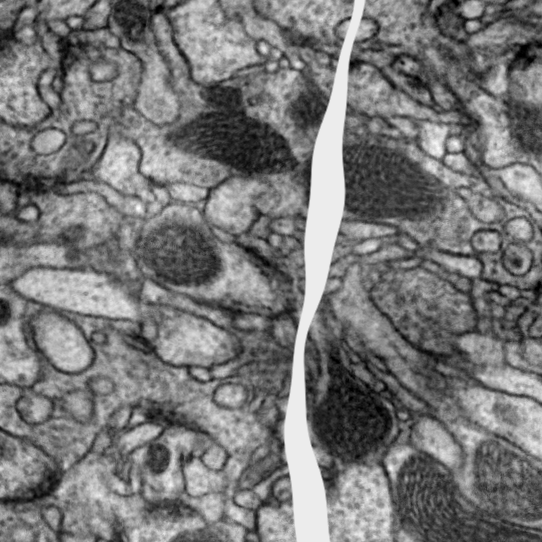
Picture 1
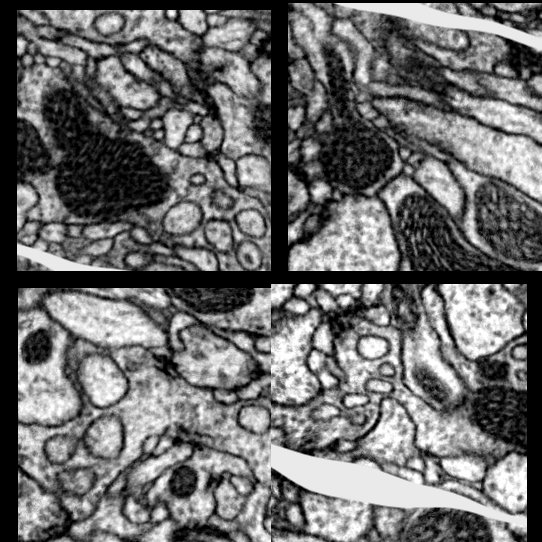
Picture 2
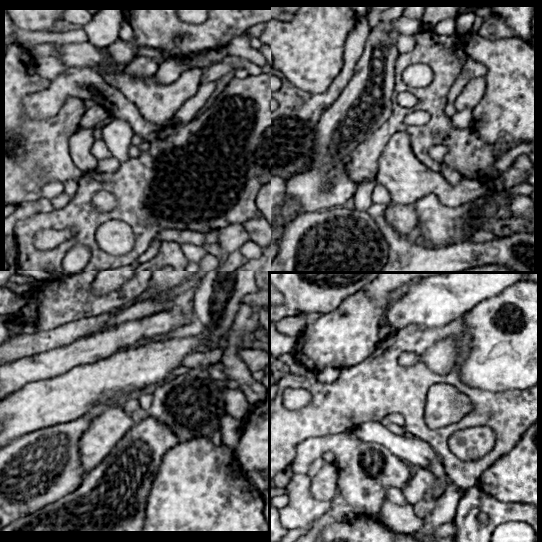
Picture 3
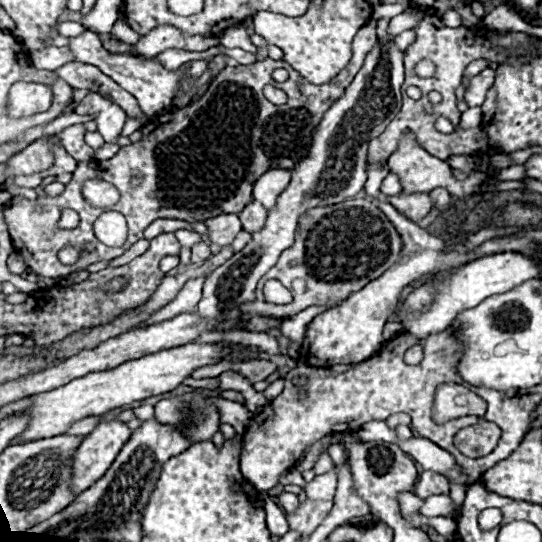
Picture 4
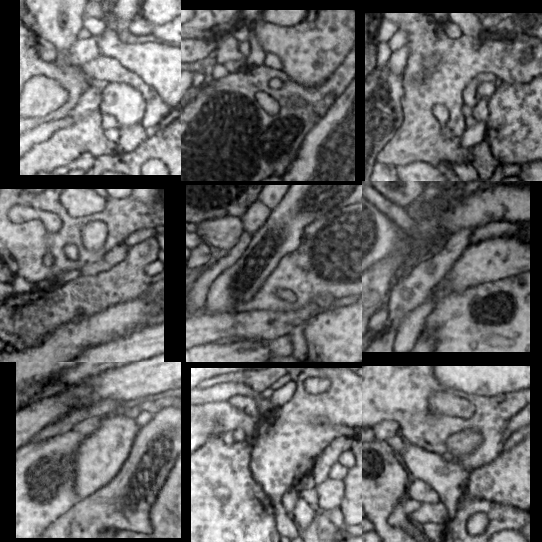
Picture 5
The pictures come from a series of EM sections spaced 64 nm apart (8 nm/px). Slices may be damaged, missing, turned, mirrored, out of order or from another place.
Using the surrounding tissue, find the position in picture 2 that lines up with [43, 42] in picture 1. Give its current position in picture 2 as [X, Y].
[314, 322]

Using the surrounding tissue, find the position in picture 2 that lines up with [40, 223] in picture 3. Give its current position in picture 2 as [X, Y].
[257, 206]

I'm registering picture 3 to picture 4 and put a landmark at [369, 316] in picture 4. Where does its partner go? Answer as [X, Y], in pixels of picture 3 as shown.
[364, 318]

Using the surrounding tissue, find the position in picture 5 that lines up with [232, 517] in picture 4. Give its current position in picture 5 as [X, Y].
[242, 523]

